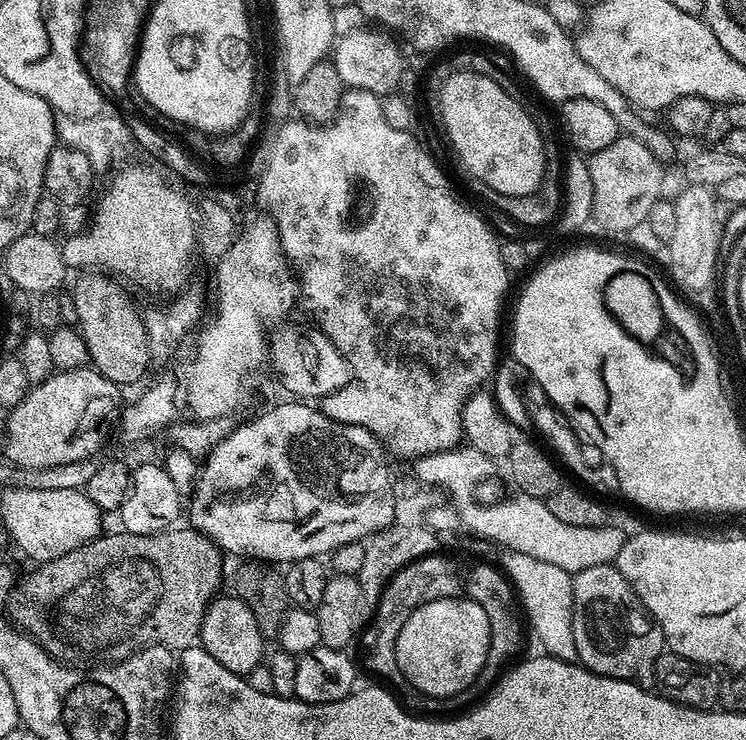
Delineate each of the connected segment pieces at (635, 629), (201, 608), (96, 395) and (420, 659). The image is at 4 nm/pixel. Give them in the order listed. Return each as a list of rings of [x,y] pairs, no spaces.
[[[615,563],[590,566],[588,570],[575,573],[572,577],[572,629],[576,660],[594,674],[606,678],[629,680],[641,686],[651,685],[655,678],[655,663],[665,651],[662,630],[655,620],[644,611],[643,604],[634,594],[630,582],[622,578]]]
[[[174,526],[150,535],[130,534],[123,530],[115,530],[116,532],[110,533],[109,536],[101,534],[95,540],[78,546],[76,550],[62,554],[57,560],[37,563],[32,568],[34,569],[33,572],[25,578],[24,584],[23,580],[17,583],[9,595],[6,611],[11,623],[31,636],[33,640],[36,640],[51,656],[59,657],[64,662],[88,659],[100,660],[96,662],[115,662],[124,660],[126,657],[132,656],[136,651],[150,645],[162,645],[165,648],[172,649],[174,652],[193,647],[199,639],[205,610],[219,593],[220,589],[218,588],[222,582],[222,559],[224,559],[224,556],[217,545],[201,534],[201,532],[190,526],[180,527]]]
[[[91,366],[53,371],[41,384],[29,387],[28,393],[7,413],[7,463],[17,468],[53,468],[62,462],[93,459],[108,423],[117,419],[116,392],[118,386]]]
[[[463,595],[418,606],[398,634],[396,661],[407,687],[443,702],[476,683],[490,650],[490,618],[478,602]]]

